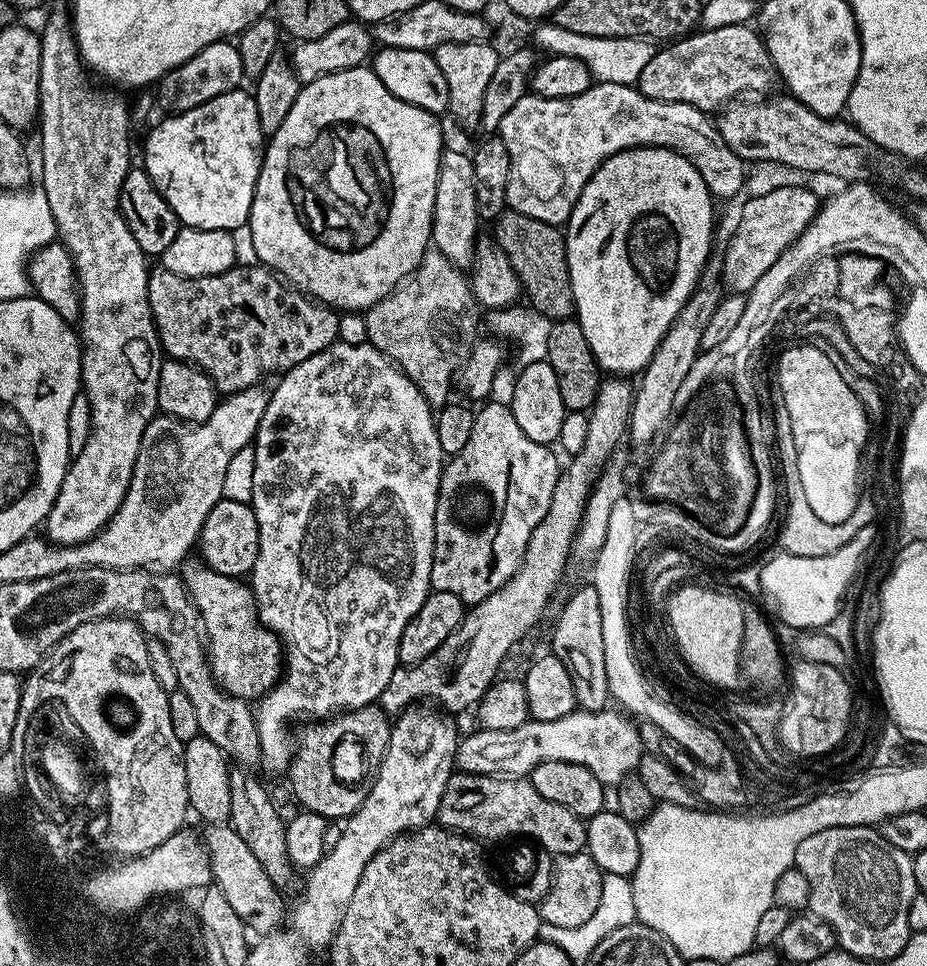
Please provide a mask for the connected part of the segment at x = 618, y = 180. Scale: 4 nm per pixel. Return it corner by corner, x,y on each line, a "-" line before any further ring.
627,148
625,152
614,154
604,162
604,165
592,175
592,180
586,182
574,210
566,225
564,245
568,255
568,273
572,287
572,303
574,319
582,326
582,334
586,334
586,342
590,342
590,350
596,363
608,374
639,374
650,362
654,350
670,330
674,318
678,318
678,310
686,306
706,269
709,267
708,255
712,252
712,204
714,197
709,192
706,182
702,182
702,174
690,166
686,158
682,158
670,148

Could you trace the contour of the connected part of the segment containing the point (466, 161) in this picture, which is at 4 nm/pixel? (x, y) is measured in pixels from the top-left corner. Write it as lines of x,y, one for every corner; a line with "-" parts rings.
452,146
445,147
440,156
438,186
434,194
434,214
432,215
431,243
445,252
461,270
472,262
472,250
481,235
482,221
478,214
478,202
474,202
474,166
467,151
459,152

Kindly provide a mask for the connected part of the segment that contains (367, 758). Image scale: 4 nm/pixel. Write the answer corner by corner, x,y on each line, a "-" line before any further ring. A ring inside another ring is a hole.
380,706
356,708
305,727
308,729
301,736
299,733
286,779
307,811
325,818
347,818
362,806
386,754
390,720
384,715
385,709

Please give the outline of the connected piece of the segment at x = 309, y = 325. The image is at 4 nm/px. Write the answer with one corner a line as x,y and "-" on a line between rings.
251,263
245,268
237,266
220,276
206,278
182,278
178,274
170,274
170,270
163,266
153,267
148,273
152,321
156,323
156,332
160,335
163,355
174,360
185,360
187,364
202,369
220,394
255,388
263,381
260,380
263,376
271,372
283,374
341,339
341,313
337,309
313,300
281,279
271,268

